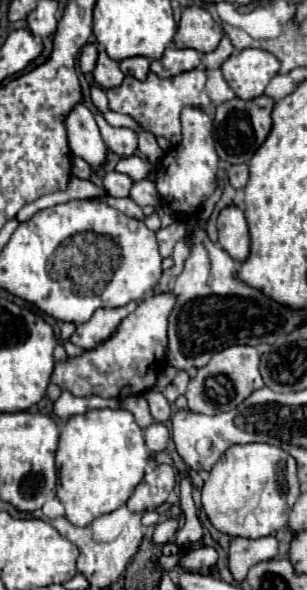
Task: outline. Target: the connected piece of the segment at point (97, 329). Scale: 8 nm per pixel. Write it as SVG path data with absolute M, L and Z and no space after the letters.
M130 301L120 309L96 309L90 321L76 325L76 331L70 337L70 341L82 349L94 349L102 341L106 341L116 331L118 323L136 307L138 307L138 301Z

